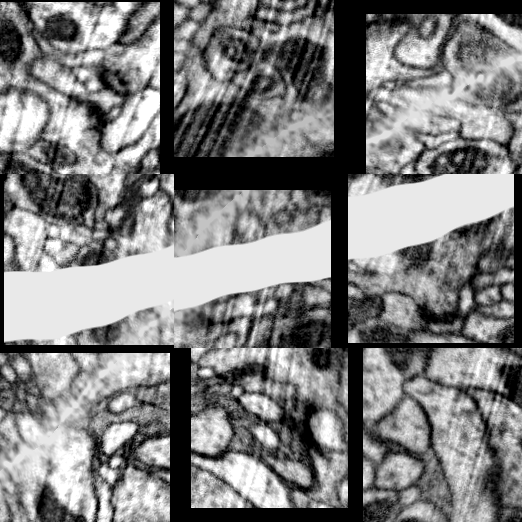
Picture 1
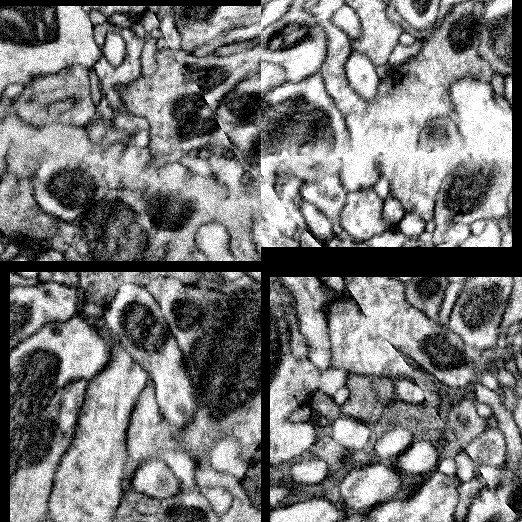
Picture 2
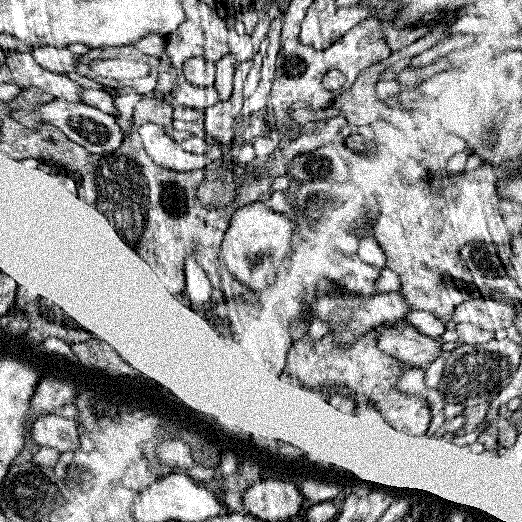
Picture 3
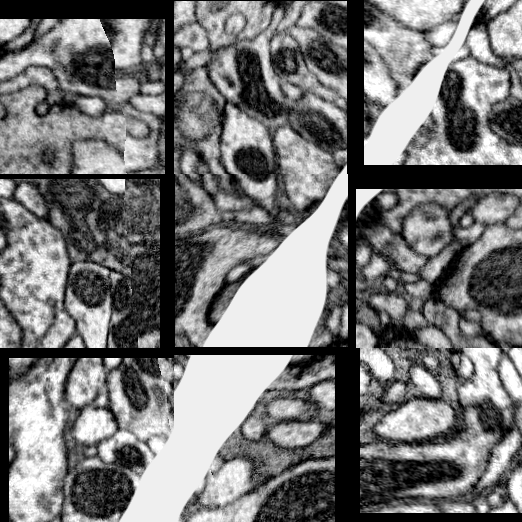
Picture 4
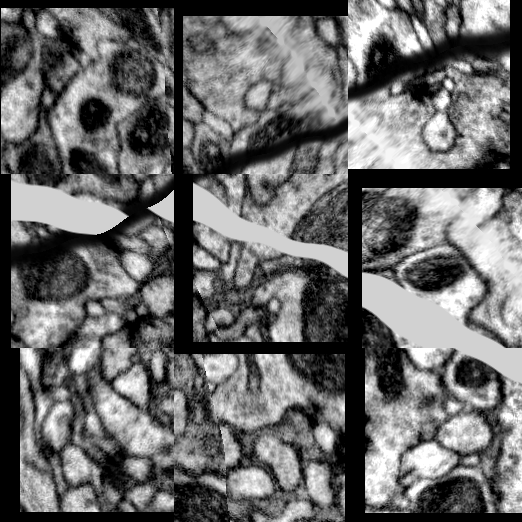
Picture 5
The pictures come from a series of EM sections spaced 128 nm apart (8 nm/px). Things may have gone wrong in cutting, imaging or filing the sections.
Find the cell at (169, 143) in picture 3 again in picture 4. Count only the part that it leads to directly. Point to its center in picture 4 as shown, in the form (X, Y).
(103, 168)

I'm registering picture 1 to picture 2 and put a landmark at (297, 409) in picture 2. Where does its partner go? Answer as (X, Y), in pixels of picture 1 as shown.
(262, 377)

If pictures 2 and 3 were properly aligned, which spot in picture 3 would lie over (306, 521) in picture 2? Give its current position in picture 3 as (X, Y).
(207, 502)

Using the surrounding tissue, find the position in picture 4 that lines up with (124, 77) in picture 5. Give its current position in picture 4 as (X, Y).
(389, 31)

